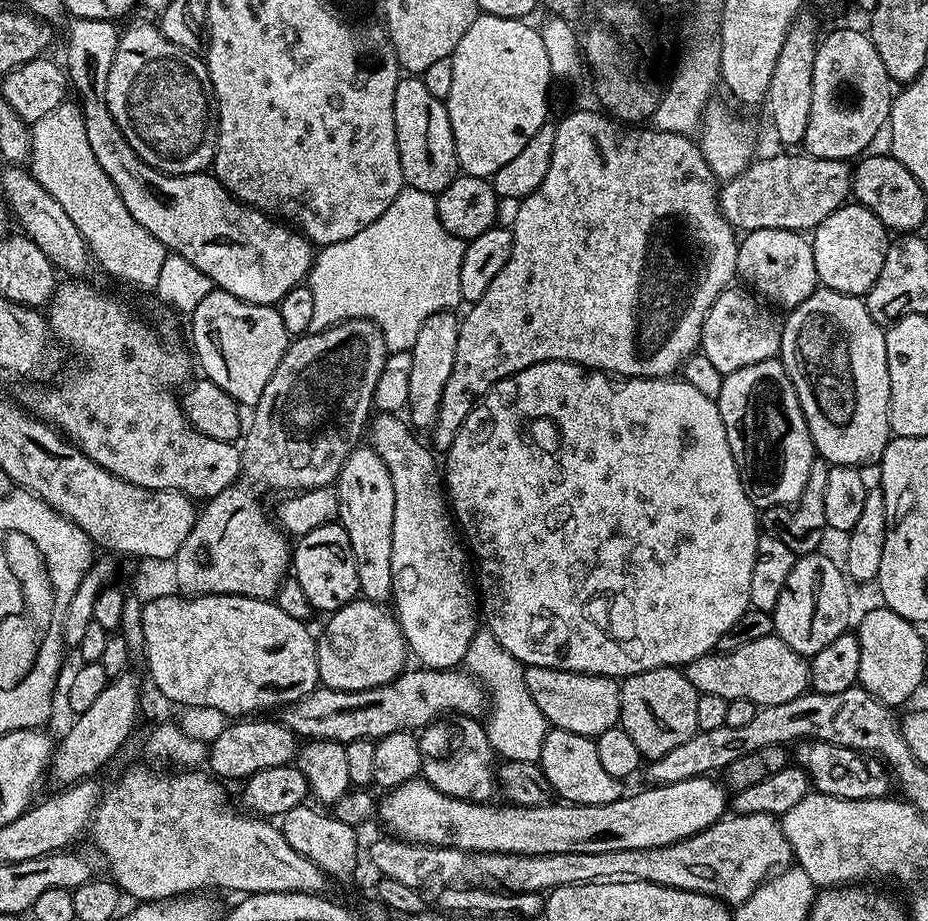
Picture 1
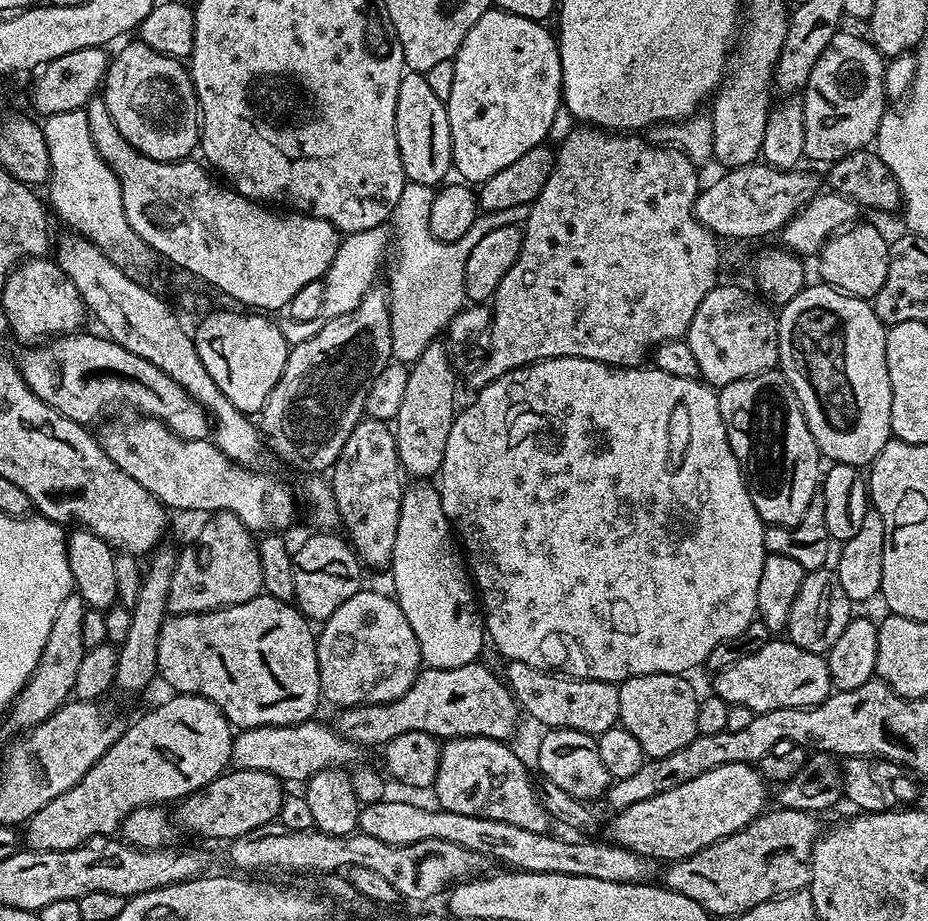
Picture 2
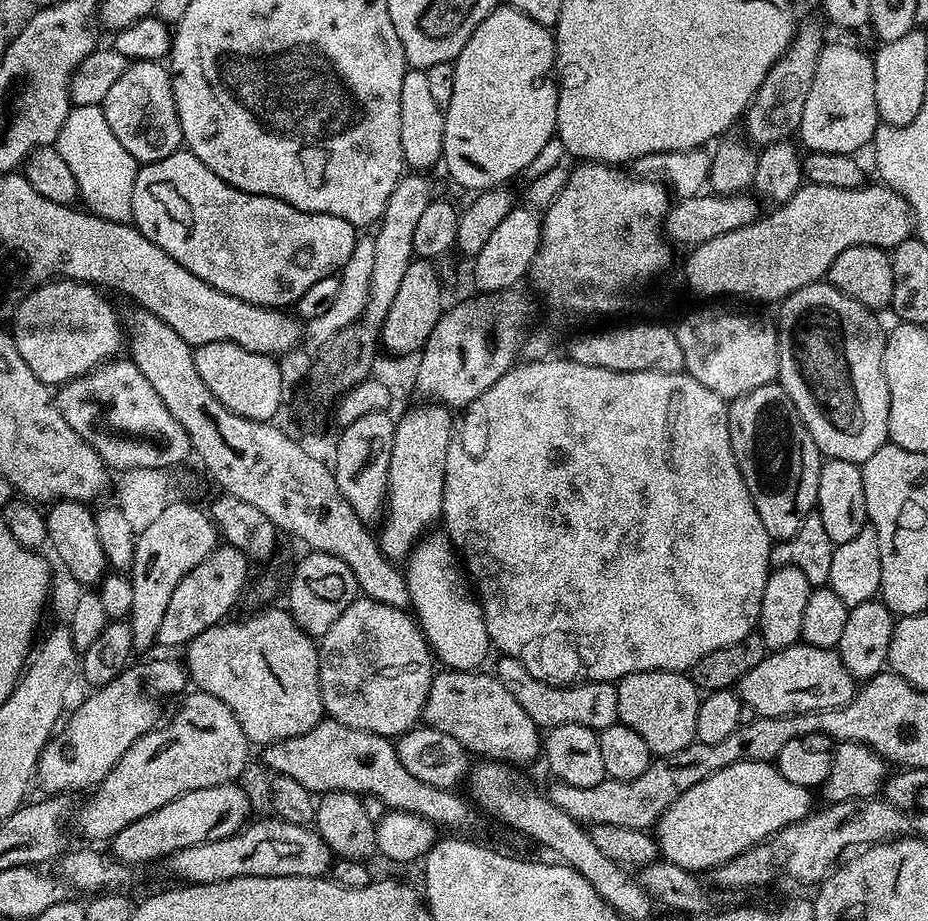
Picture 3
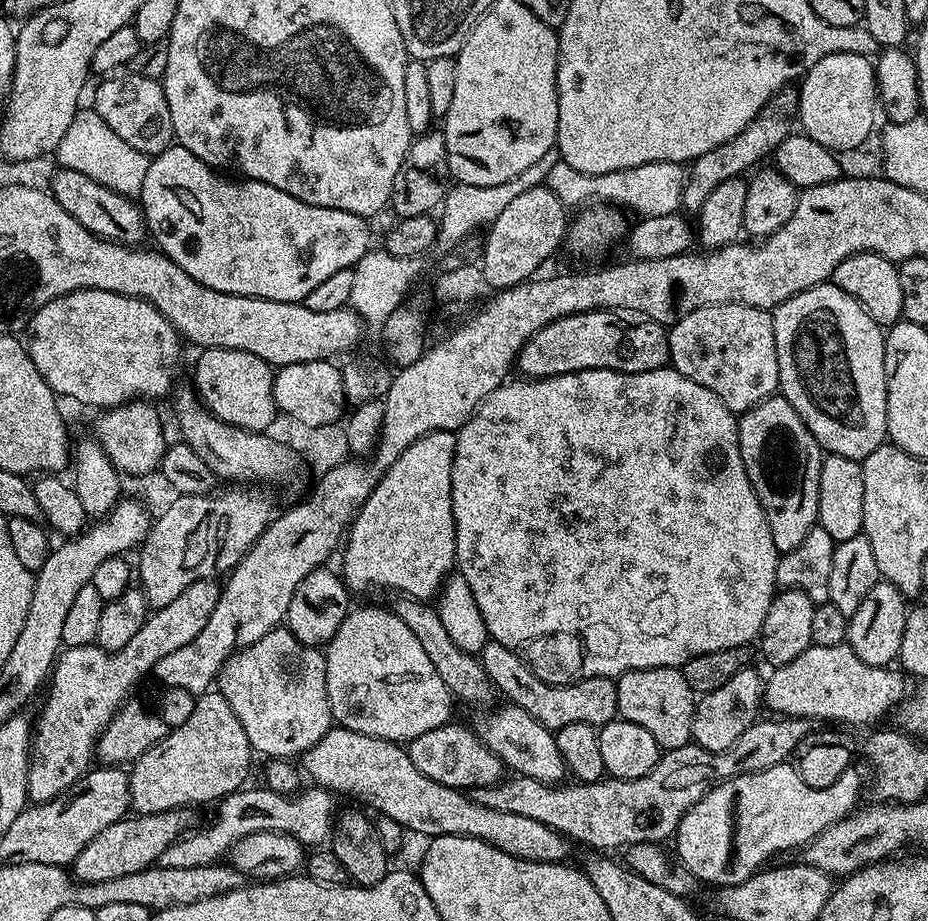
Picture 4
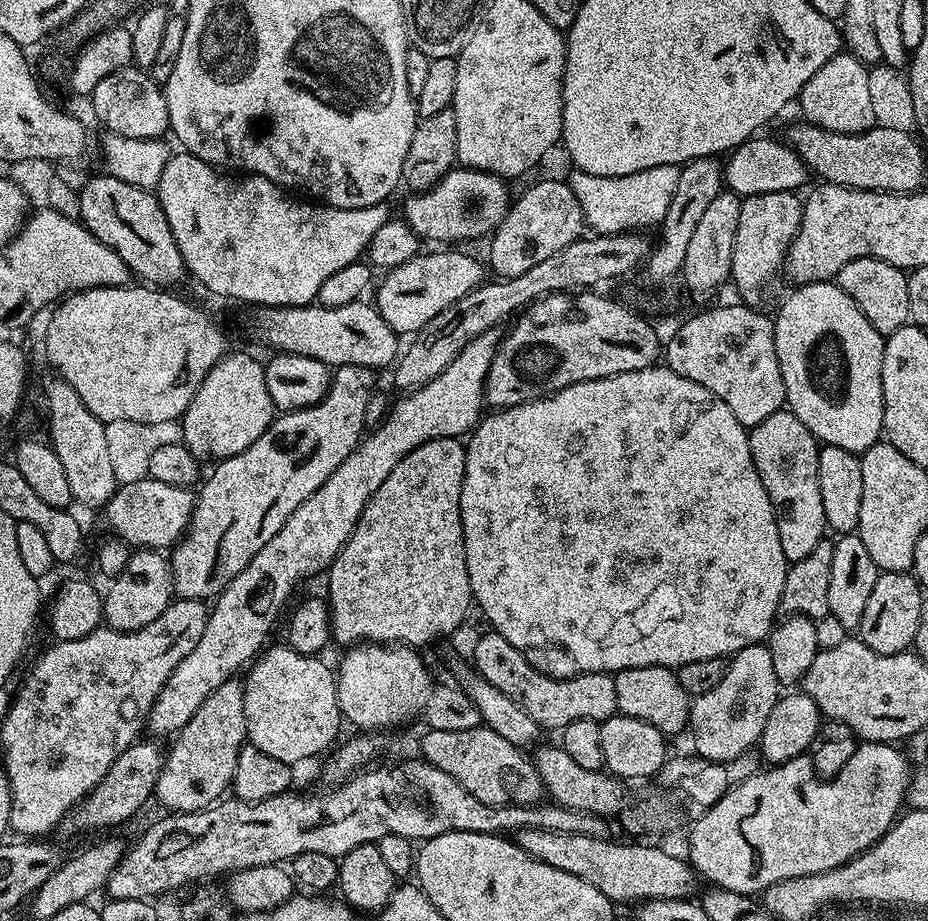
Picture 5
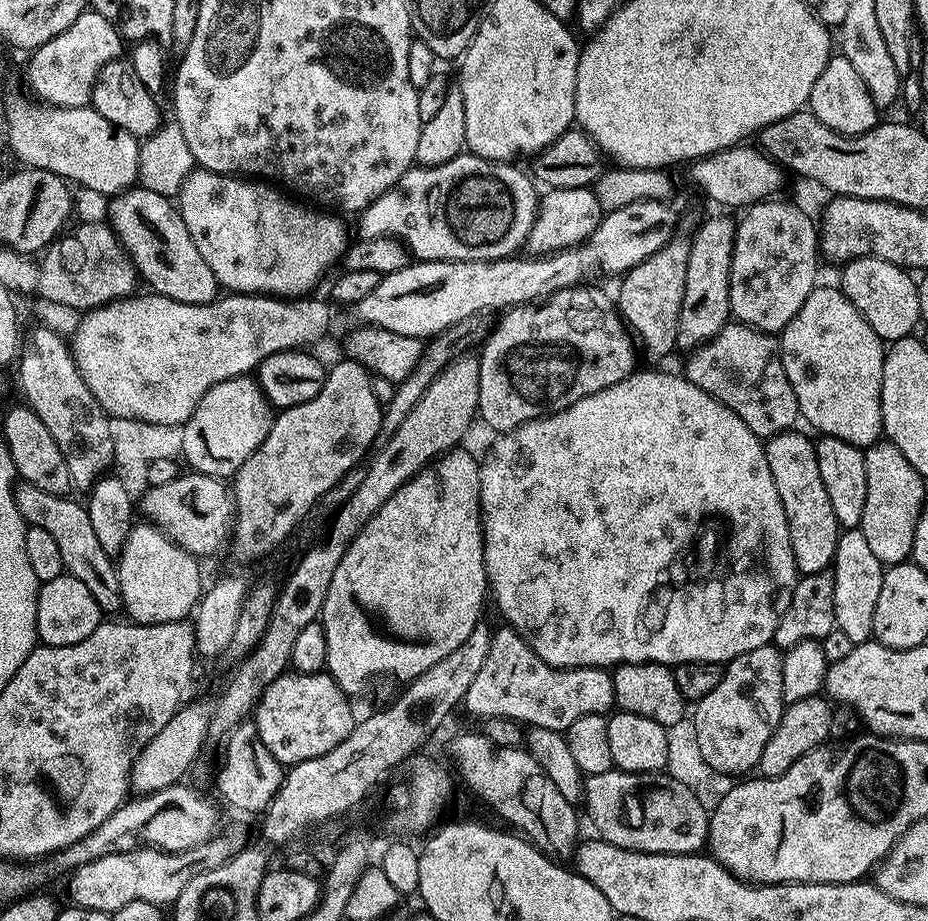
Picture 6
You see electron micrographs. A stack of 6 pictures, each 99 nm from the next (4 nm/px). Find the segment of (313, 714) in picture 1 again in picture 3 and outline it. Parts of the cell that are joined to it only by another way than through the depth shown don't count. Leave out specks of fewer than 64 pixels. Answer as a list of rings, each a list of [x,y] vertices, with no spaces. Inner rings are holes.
[[[440,670],[435,673],[430,686],[428,701],[424,706],[423,723],[434,730],[442,730],[442,734],[450,734],[450,738],[458,738],[462,746],[473,757],[484,760],[499,760],[513,766],[528,764],[532,759],[539,757],[542,752],[542,732],[536,723],[518,706],[518,701],[510,695],[510,690],[502,686],[495,675],[484,673],[484,670],[474,672],[453,672]]]

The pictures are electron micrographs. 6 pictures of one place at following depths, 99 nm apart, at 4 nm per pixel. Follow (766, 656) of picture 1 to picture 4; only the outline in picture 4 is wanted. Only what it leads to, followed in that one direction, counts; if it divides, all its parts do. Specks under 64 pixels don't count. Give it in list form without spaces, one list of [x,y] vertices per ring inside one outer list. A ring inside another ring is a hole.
[[[848,643],[838,646],[818,646],[802,650],[794,662],[773,667],[764,685],[764,704],[769,713],[784,718],[807,720],[837,720],[840,724],[876,724],[891,713],[904,699],[906,676],[889,666],[868,666],[854,654]]]

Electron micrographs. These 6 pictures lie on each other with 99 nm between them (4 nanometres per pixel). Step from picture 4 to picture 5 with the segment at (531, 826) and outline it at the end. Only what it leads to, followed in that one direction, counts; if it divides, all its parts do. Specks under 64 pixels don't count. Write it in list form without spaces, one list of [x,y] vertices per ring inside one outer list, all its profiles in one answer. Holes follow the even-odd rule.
[[[521,828],[515,833],[516,844],[530,858],[542,862],[546,866],[554,866],[554,870],[566,870],[566,874],[574,874],[574,878],[582,878],[582,882],[590,882],[606,898],[613,902],[628,904],[631,900],[643,902],[645,900],[683,900],[693,895],[696,888],[697,873],[687,859],[679,860],[660,848],[651,848],[648,842],[634,842],[638,844],[619,844],[616,840],[608,840],[604,836],[587,836],[581,832],[555,832],[545,828]]]

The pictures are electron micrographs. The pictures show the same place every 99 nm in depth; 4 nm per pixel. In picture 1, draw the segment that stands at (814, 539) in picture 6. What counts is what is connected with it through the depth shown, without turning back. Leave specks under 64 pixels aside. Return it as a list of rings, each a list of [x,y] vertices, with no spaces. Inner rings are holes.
[[[779,358],[754,362],[754,366],[742,366],[742,370],[727,373],[716,405],[722,414],[722,426],[726,426],[730,454],[734,454],[734,462],[742,478],[742,490],[751,498],[753,506],[763,510],[796,504],[802,496],[802,490],[806,490],[806,478],[810,478],[810,466],[817,459],[818,453],[812,445],[808,423],[802,414],[798,394],[786,374],[784,363]]]

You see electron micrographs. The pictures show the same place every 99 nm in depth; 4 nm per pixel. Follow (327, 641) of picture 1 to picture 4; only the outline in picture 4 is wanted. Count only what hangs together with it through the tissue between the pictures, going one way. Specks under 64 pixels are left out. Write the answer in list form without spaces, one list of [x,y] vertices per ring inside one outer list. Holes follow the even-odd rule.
[[[360,608],[349,611],[337,634],[325,647],[326,692],[333,721],[355,733],[370,734],[374,738],[407,742],[427,730],[451,721],[454,697],[438,675],[434,662],[427,657],[418,638],[411,633],[391,609]]]

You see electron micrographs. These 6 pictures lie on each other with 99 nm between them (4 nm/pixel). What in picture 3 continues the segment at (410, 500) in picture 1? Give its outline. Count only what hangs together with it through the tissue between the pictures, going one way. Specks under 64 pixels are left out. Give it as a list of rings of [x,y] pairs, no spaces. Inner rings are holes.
[[[436,531],[417,540],[415,548],[406,557],[408,568],[406,567],[404,577],[410,590],[411,607],[416,608],[416,612],[414,611],[415,621],[423,632],[433,657],[439,663],[441,660],[444,663],[441,665],[453,672],[474,672],[483,665],[480,663],[487,658],[488,652],[490,653],[490,641],[486,630],[486,622],[484,621],[484,612],[480,608],[480,601],[473,585],[458,559],[458,553],[452,547],[452,541],[448,539],[443,531]]]

